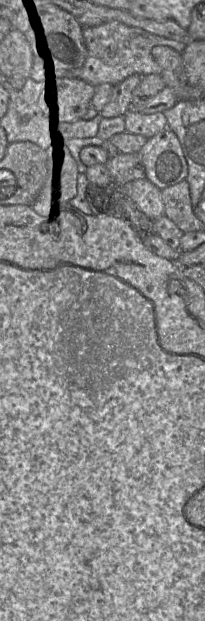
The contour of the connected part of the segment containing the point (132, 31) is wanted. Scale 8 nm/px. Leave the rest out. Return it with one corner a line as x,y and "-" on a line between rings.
118,21
84,27
84,39
87,46
87,58
82,67
72,75
94,86
105,83
116,85
133,74
141,76
160,74
161,67
152,57
152,48
167,46
183,53
186,47
181,42
148,33
140,28
129,27

